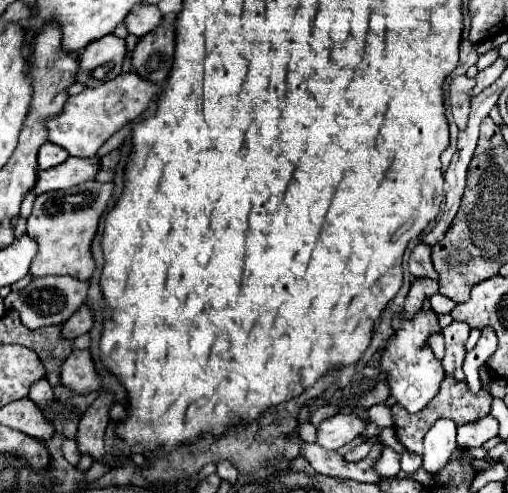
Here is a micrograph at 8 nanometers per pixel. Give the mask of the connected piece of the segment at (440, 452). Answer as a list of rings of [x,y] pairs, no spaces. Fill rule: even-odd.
[[[438,420],[424,436],[424,470],[428,474],[440,472],[456,446],[456,424],[452,420]]]

